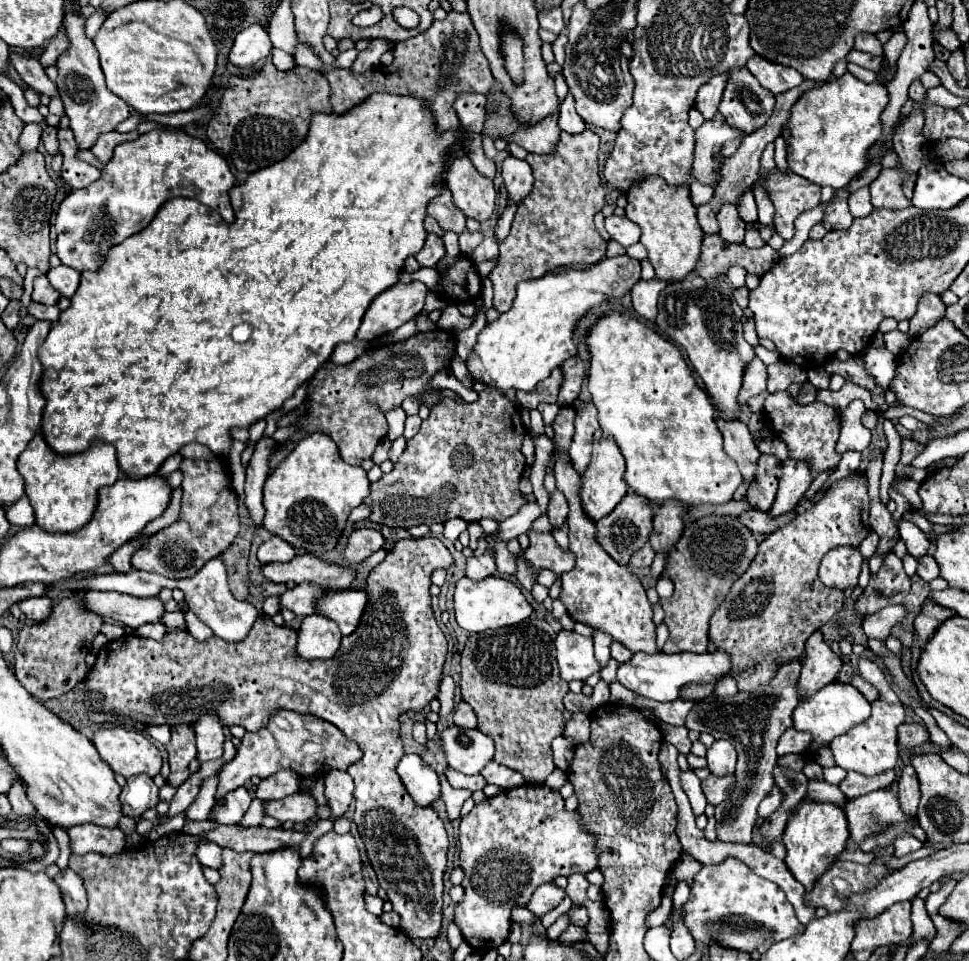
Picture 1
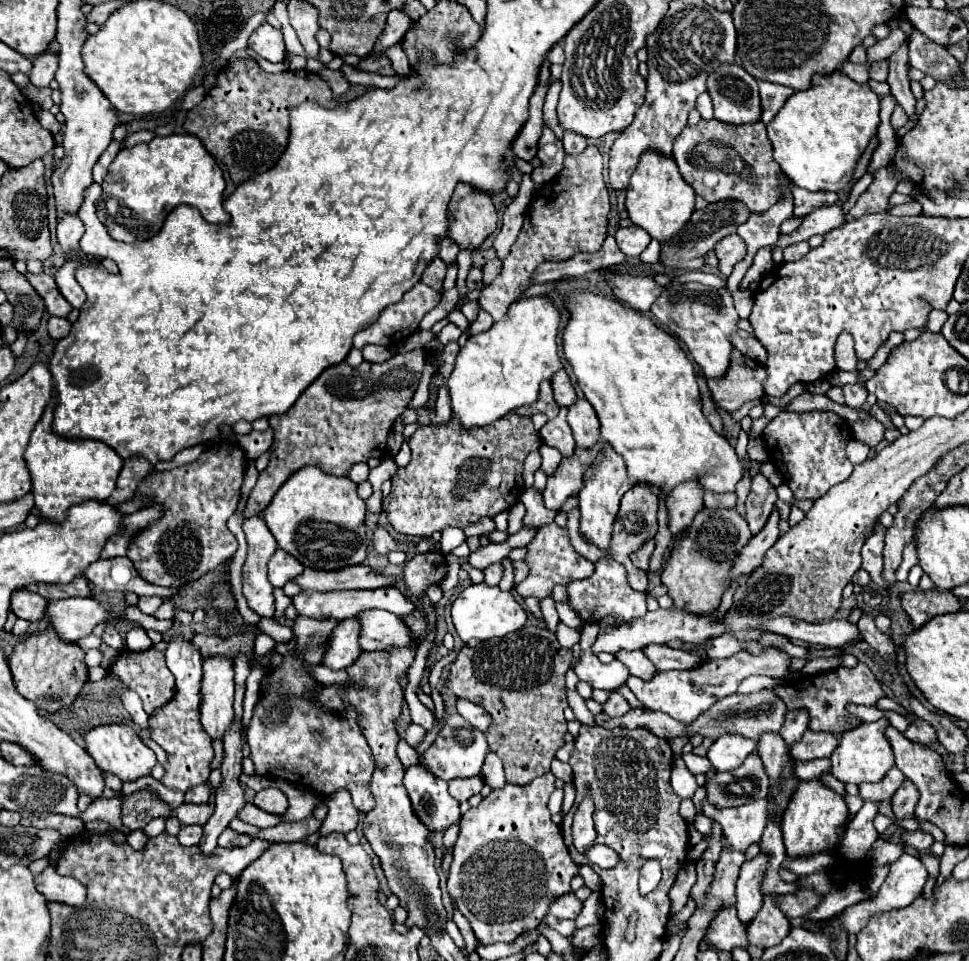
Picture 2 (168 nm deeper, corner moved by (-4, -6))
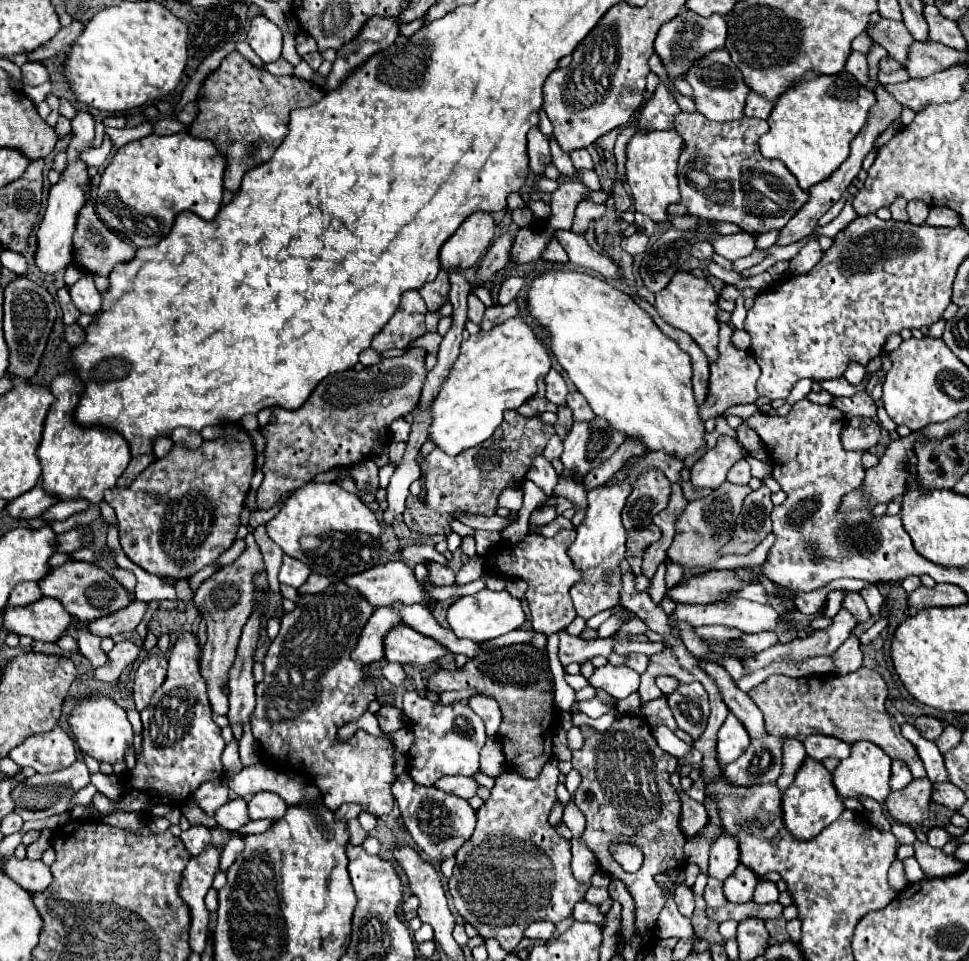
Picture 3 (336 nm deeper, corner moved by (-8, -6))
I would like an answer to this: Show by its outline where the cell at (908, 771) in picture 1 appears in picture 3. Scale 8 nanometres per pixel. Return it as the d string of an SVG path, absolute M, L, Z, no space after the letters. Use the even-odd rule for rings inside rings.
M929 778L913 780L899 792L887 796L889 814L899 820L899 824L917 824L929 816L929 800L931 800L933 784Z

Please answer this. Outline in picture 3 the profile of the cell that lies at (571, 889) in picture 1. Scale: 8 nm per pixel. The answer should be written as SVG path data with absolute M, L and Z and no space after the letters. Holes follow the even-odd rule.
M591 886L591 888L587 890L587 894L585 894L585 900L591 902L591 904L597 904L597 906L603 904L605 900L609 900L609 898L611 898L611 896L609 896L609 890L607 890L607 888L593 888L593 886Z

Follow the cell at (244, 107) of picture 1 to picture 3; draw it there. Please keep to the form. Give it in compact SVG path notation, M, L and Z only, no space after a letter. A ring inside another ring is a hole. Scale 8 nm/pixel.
M233 52L205 78L197 96L199 114L189 126L189 134L209 138L221 150L227 162L223 174L225 188L237 192L245 172L269 162L287 136L289 112L317 104L323 96L323 88L315 82L297 76L273 76L267 70L255 68L239 52Z

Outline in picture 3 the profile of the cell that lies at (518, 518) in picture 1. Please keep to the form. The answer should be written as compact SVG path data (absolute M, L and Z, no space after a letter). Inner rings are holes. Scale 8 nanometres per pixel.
M541 454L535 458L533 466L527 472L527 478L531 478L547 496L553 494L555 484L559 482L559 474L555 472L555 468L551 466L551 462L547 462Z

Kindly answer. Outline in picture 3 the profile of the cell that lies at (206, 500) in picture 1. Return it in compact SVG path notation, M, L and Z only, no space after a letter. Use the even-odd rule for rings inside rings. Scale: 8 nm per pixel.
M229 424L217 440L203 442L199 450L185 450L173 446L173 450L149 464L131 486L111 488L105 492L105 502L115 510L119 522L119 542L125 556L159 578L179 582L191 578L201 568L211 566L217 558L229 550L239 530L239 514L249 492L249 482L255 472L255 450L249 434L241 424Z

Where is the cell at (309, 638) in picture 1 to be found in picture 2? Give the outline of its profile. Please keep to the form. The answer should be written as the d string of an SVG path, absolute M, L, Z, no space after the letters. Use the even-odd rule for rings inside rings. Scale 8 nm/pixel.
M357 618L339 622L335 634L331 636L331 646L327 650L327 658L323 660L323 664L333 670L343 670L351 666L363 652L363 648L359 646L359 634L361 624Z

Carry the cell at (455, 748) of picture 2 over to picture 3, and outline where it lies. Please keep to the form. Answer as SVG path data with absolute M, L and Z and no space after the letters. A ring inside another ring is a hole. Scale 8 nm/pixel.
M409 690L403 696L403 712L415 734L415 742L407 756L409 776L417 784L433 786L443 776L473 776L479 770L479 752L485 746L487 734L483 720L465 702L441 706L429 698L421 698L415 690Z

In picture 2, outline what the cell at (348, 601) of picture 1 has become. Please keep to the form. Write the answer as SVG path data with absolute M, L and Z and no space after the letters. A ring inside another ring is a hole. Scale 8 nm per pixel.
M367 610L367 614L357 616L361 622L361 644L363 650L389 650L389 648L409 648L415 638L403 618L383 612Z

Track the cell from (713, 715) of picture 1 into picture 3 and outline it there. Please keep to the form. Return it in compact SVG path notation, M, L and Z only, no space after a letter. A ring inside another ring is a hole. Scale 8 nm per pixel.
M709 878L707 882L707 888L705 888L705 902L709 908L719 908L719 906L725 906L729 904L729 900L725 898L725 892L723 892L723 882L719 882L717 878Z

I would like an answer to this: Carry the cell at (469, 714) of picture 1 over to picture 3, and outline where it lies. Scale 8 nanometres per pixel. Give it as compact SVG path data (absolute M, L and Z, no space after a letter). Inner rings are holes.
M477 694L477 696L469 698L469 706L485 722L487 734L495 736L497 730L499 730L499 724L501 724L501 712L499 712L497 702L493 698L489 698L489 696Z

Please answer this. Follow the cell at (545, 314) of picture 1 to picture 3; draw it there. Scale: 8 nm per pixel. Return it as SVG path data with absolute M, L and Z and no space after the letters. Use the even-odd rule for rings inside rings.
M523 316L497 324L489 332L481 330L477 336L469 336L469 340L461 344L459 358L433 402L429 438L447 454L459 454L485 442L501 424L507 408L515 410L537 394L537 378L549 370L551 356L547 346Z

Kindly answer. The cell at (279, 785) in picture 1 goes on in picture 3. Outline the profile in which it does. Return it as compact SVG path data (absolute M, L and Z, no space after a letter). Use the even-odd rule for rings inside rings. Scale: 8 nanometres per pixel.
M259 792L249 800L249 818L259 820L259 818L269 818L269 820L279 820L287 812L287 804L279 794L271 792Z

